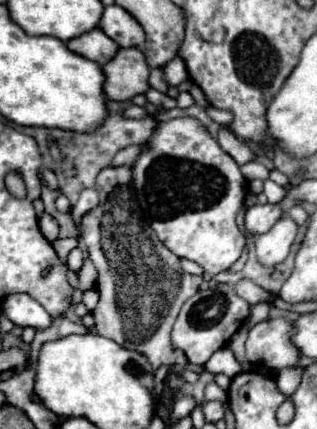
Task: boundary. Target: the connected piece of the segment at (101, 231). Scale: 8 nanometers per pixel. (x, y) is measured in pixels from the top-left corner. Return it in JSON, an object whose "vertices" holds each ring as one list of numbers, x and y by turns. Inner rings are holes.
{"vertices":[[129,167,103,169,97,175,95,189,99,193,99,205,81,217,81,233,99,273,99,303,91,311,97,333,127,349,145,353,153,369,175,363,185,365,185,353,171,345,171,329,181,305,199,291,203,279,183,273,179,257,143,221,143,213,135,201,135,189,131,187]]}

